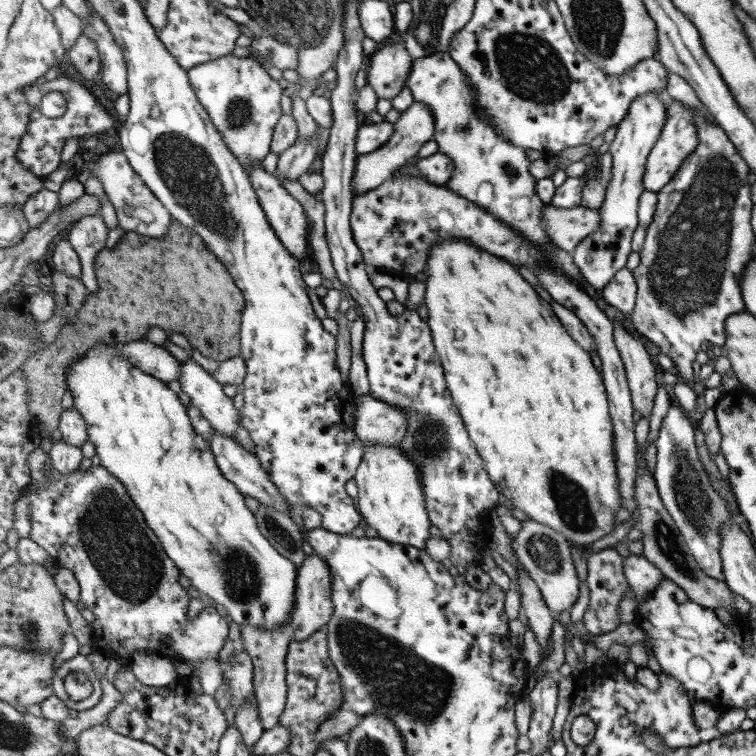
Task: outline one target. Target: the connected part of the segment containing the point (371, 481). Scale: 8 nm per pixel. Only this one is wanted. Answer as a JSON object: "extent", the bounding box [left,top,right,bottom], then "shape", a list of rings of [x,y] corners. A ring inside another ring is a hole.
{"extent":[355,444,431,550],"shape":[[[365,444],[362,466],[355,479],[358,482],[358,507],[368,526],[375,529],[378,538],[391,543],[413,546],[425,550],[431,540],[431,526],[422,472],[418,464],[398,446],[389,444]]]}

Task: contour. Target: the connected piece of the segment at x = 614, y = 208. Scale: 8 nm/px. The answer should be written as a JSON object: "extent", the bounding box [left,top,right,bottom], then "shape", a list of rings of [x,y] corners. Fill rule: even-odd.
{"extent":[573,92,669,291],"shape":[[[650,92],[635,100],[627,119],[616,129],[615,138],[609,147],[613,158],[612,177],[606,188],[606,200],[600,208],[600,229],[585,238],[573,251],[575,262],[586,281],[597,290],[603,291],[615,275],[627,266],[627,258],[633,252],[631,242],[637,225],[640,224],[639,203],[646,192],[643,177],[647,171],[649,156],[662,135],[669,115],[669,100],[663,101],[658,92]]]}

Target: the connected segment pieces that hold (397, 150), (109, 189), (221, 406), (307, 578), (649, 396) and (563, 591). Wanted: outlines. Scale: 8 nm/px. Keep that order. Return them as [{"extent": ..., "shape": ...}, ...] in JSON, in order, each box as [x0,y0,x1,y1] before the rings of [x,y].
[{"extent":[353,102,435,196],"shape":[[[415,102],[406,112],[400,114],[400,118],[395,122],[395,134],[391,140],[382,146],[378,151],[371,152],[358,157],[358,163],[355,169],[353,192],[355,196],[361,196],[382,186],[387,180],[396,176],[401,167],[405,167],[409,158],[417,156],[419,150],[429,142],[435,139],[435,116],[431,108],[423,102]]]},{"extent":[83,149,173,237],"shape":[[[115,149],[115,152],[104,153],[96,160],[89,160],[86,165],[88,167],[83,177],[93,176],[101,183],[107,197],[115,205],[121,229],[152,237],[164,237],[169,232],[173,220],[171,212],[145,185],[123,151],[116,152]]]},{"extent":[179,357,242,438],"shape":[[[191,357],[181,364],[179,382],[182,390],[191,398],[191,403],[208,418],[214,430],[235,438],[242,419],[233,397],[223,392],[224,384]]]},{"extent":[289,553,333,640],"shape":[[[313,553],[298,568],[297,608],[289,622],[294,640],[307,640],[312,634],[324,628],[332,619],[333,605],[333,576],[327,561]]]},{"extent":[614,319,659,418],"shape":[[[614,319],[614,337],[616,338],[617,350],[623,357],[627,382],[632,390],[632,401],[635,410],[641,416],[649,418],[655,406],[655,398],[659,392],[657,384],[657,370],[655,364],[645,350],[645,344],[637,339],[623,327],[619,321]]]},{"extent":[514,519,581,613],"shape":[[[528,519],[522,522],[522,526],[521,533],[514,538],[515,550],[520,563],[525,566],[530,578],[535,580],[548,607],[554,613],[573,610],[581,594],[579,590],[581,582],[579,582],[579,572],[571,560],[570,542],[561,532],[540,522]]]}]

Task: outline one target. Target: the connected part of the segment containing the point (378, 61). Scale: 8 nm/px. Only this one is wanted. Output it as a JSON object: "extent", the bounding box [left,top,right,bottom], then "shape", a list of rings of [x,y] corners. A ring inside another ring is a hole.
{"extent":[368,36,414,101],"shape":[[[400,36],[382,47],[368,59],[368,82],[379,99],[392,101],[408,86],[414,62]]]}

